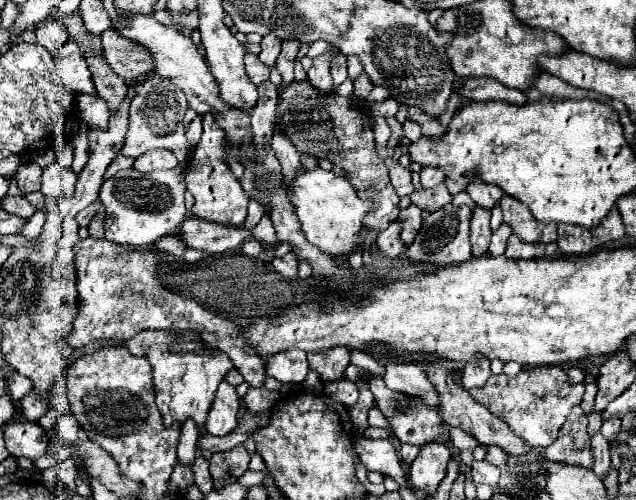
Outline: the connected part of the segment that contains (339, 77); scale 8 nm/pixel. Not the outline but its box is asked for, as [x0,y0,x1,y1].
[331,53,347,85]

